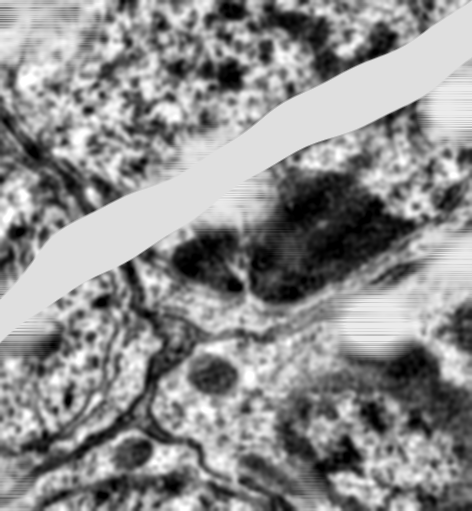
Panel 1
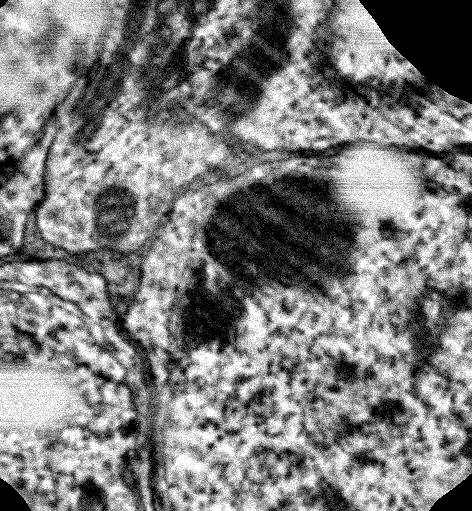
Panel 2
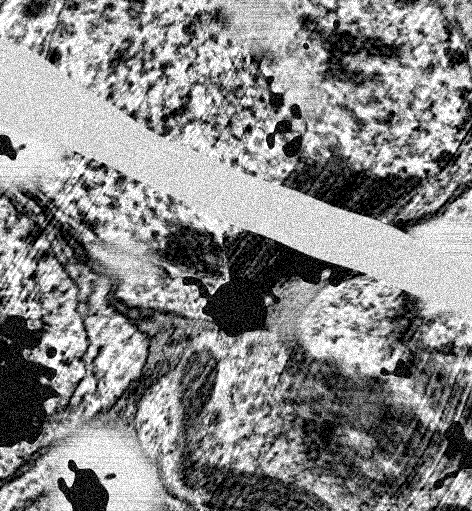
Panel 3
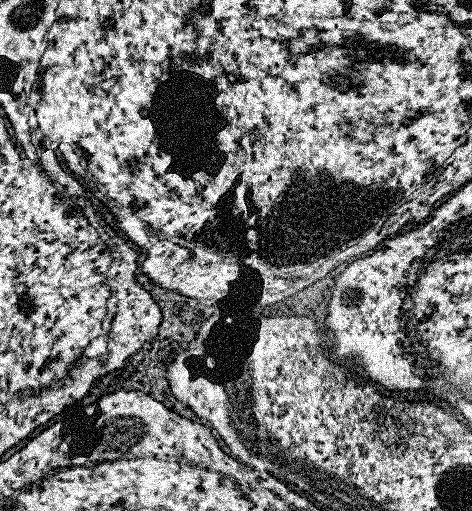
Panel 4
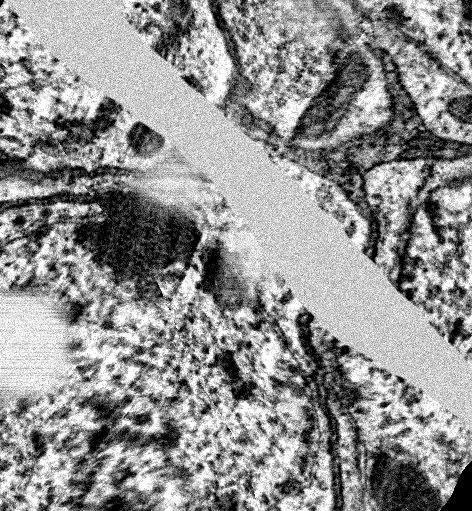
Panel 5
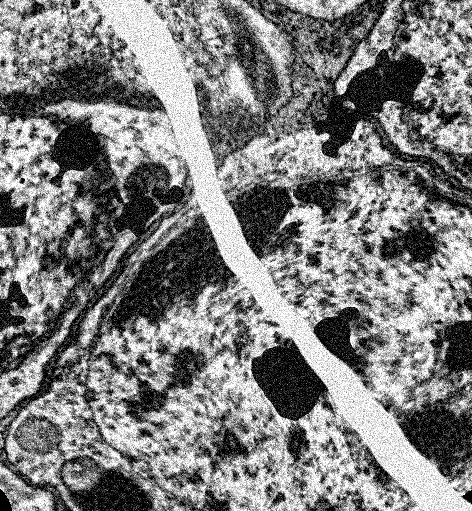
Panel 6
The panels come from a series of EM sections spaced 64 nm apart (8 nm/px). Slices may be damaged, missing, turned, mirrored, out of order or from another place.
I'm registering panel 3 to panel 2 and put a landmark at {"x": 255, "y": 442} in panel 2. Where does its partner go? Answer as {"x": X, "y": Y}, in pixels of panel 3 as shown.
{"x": 153, "y": 77}

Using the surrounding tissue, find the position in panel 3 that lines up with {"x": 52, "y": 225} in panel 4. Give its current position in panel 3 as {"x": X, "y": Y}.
{"x": 14, "y": 251}

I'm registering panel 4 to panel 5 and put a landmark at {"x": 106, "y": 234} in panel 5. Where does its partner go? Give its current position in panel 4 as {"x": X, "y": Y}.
{"x": 361, "y": 212}

